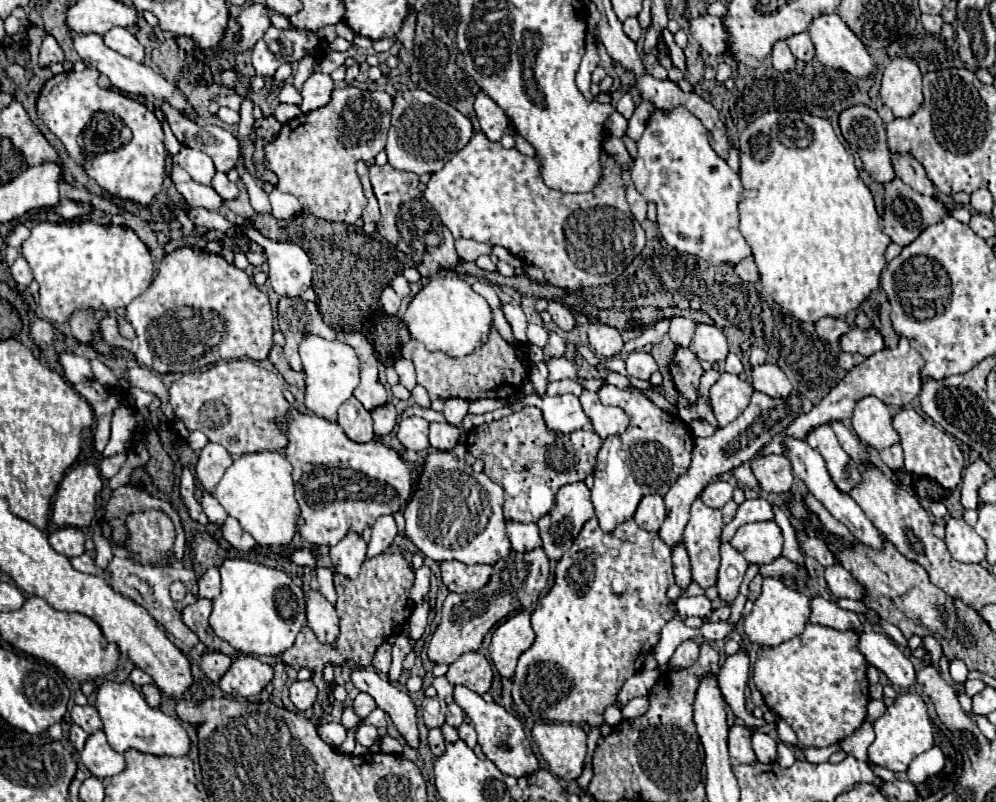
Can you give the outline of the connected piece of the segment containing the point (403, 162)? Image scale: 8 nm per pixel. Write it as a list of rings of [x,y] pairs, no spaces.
[[[415,88],[405,90],[395,96],[393,110],[391,110],[391,128],[387,138],[387,158],[389,164],[403,172],[413,174],[433,174],[439,172],[469,140],[473,138],[473,126],[467,116],[463,116],[453,106],[441,102],[439,98],[431,96],[429,92]]]

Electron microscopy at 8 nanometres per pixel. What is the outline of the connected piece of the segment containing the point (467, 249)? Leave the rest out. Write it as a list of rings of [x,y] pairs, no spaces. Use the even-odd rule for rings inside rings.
[[[457,240],[455,248],[457,248],[457,254],[465,262],[475,262],[477,256],[481,256],[481,254],[491,254],[491,246],[489,244],[475,242],[475,240]]]

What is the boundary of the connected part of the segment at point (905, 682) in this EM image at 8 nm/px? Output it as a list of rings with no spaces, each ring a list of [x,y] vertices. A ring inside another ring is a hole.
[[[859,632],[857,648],[871,666],[881,670],[891,684],[909,688],[915,682],[915,670],[911,660],[893,644],[893,640],[881,632]]]

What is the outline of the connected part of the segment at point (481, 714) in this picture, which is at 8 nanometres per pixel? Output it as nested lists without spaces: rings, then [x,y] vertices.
[[[455,686],[455,702],[465,710],[465,714],[471,718],[471,724],[475,726],[477,734],[479,734],[479,746],[483,748],[485,756],[505,774],[513,776],[513,778],[521,778],[521,776],[529,776],[533,772],[537,772],[539,762],[531,750],[529,740],[523,734],[523,724],[509,714],[503,706],[495,704],[495,702],[485,702],[479,694],[471,692],[465,686]]]

